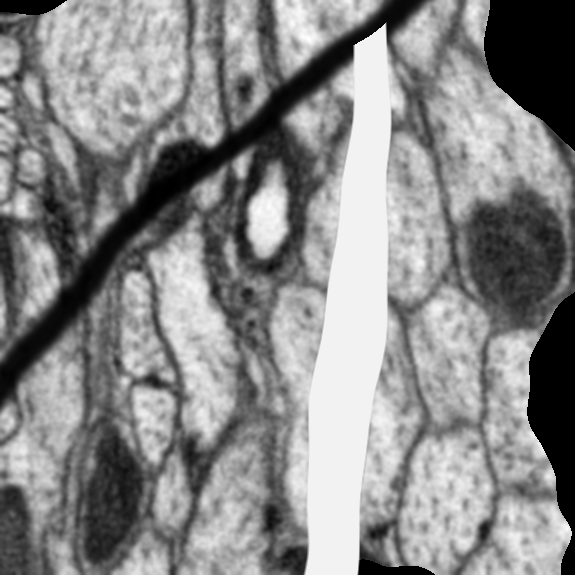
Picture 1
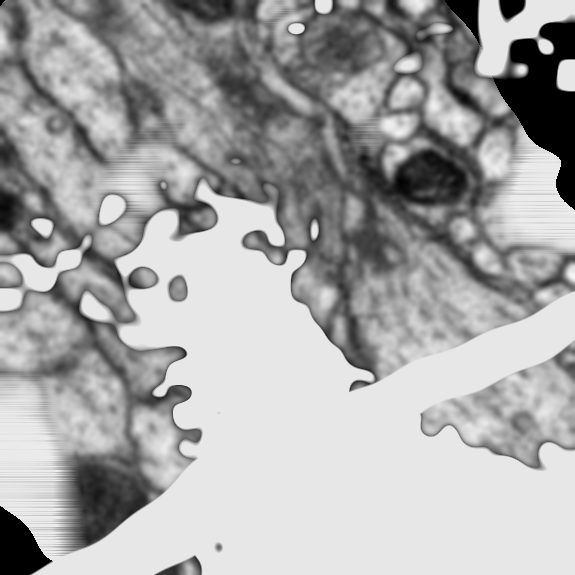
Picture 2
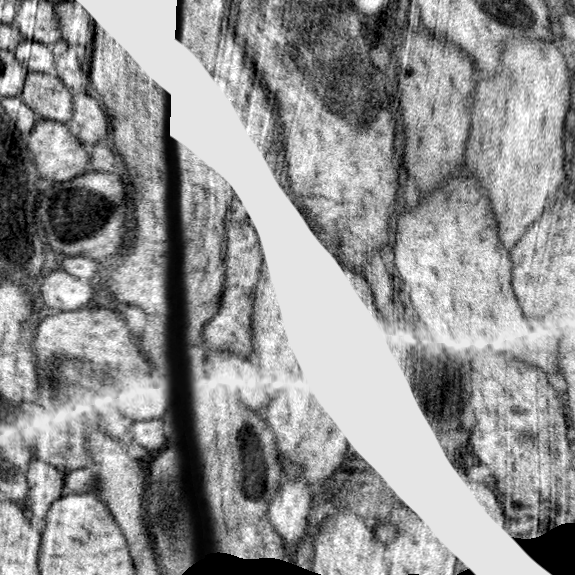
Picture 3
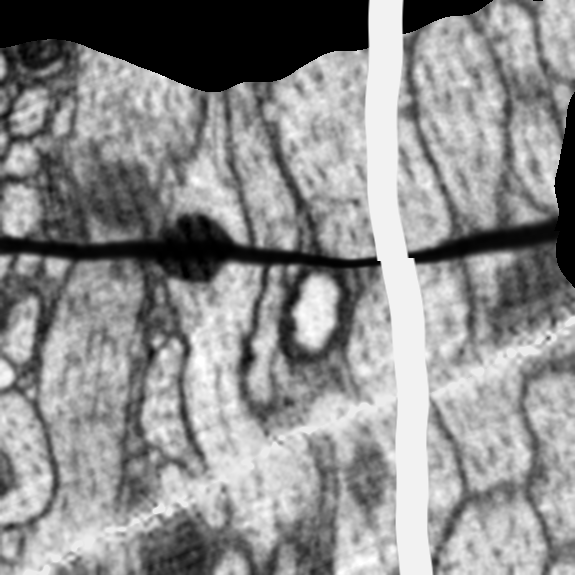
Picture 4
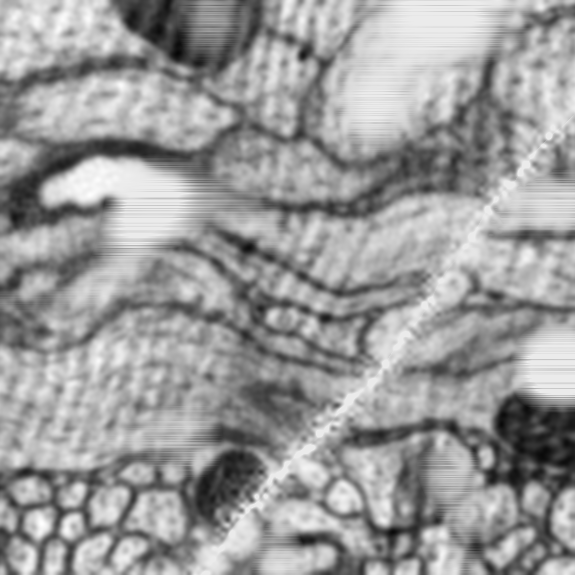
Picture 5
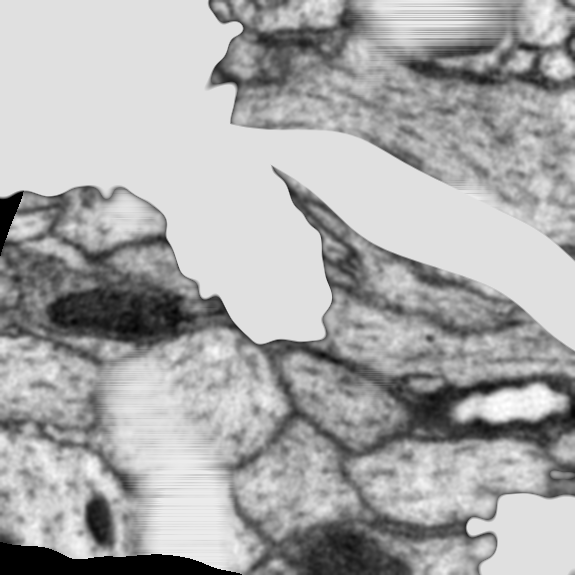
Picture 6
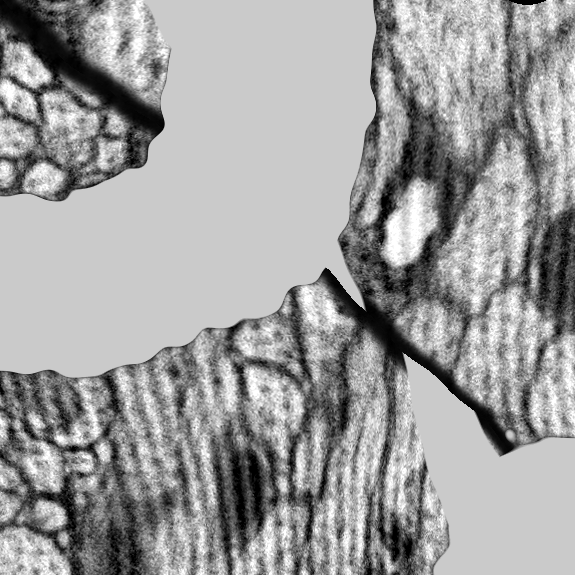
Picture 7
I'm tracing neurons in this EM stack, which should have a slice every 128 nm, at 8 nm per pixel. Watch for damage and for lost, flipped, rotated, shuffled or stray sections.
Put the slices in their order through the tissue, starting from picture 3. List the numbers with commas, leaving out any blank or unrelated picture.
3, 6, 5, 2, 7, 1, 4

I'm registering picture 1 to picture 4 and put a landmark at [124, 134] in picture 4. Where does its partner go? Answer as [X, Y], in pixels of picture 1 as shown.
[107, 64]

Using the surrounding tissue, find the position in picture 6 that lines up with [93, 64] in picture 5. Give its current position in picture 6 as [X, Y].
[449, 518]

